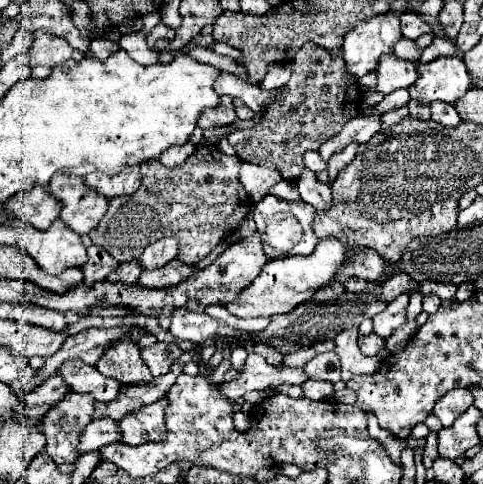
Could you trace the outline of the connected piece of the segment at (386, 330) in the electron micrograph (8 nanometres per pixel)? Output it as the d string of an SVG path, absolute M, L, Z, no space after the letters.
M399 295L393 299L381 313L373 315L373 333L387 339L399 325L405 323L405 311L407 311L409 295Z

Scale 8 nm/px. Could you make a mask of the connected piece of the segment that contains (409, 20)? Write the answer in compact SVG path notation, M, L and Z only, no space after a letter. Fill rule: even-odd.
M403 13L401 15L401 33L407 39L417 39L417 37L421 37L425 33L431 33L431 27L421 15L417 15L417 13Z

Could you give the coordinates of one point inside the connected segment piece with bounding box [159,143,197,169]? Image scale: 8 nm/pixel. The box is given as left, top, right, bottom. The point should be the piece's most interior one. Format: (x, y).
(173, 157)

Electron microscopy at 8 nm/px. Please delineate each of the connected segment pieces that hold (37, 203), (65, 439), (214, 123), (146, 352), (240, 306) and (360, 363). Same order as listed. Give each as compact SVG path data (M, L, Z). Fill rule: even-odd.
M35 187L27 193L19 193L15 197L11 197L11 201L7 201L7 205L3 205L13 217L27 221L29 225L33 225L39 231L45 231L51 227L51 223L55 219L59 219L61 213L61 201L57 201L55 197L51 197L51 193L47 193L43 187Z
M67 393L61 403L45 413L41 429L47 439L45 453L55 463L75 463L79 459L77 441L81 431L91 423L95 401L87 393Z
M221 95L217 107L205 109L205 111L199 115L199 127L209 129L209 127L219 127L219 125L229 125L229 123L233 123L235 119L237 119L237 115L235 115L231 97Z
M155 343L149 349L141 349L141 359L149 367L153 377L165 375L171 367L171 363L181 355L181 349L171 343Z
M325 237L319 241L315 251L307 257L281 257L275 261L267 261L261 269L261 273L237 295L235 301L225 303L229 313L241 319L251 319L251 317L271 317L277 313L289 313L297 305L309 301L315 293L317 287L329 283L337 269L345 263L345 253L349 249L335 241L335 237Z
M357 329L341 331L335 337L335 353L343 367L343 381L349 381L353 375L371 375L379 369L379 357L365 357L357 347Z

